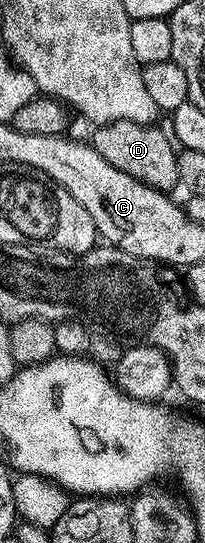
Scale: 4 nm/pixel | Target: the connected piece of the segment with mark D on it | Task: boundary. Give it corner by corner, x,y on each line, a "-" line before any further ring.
119,120
109,124
95,125
91,131
92,148
98,150
99,156
106,158
106,162
110,162
114,170
122,170
122,174
130,174
130,178
165,194
171,193
173,191
171,188
180,184
178,162
176,161
177,149
169,133
165,129
164,133
160,126

